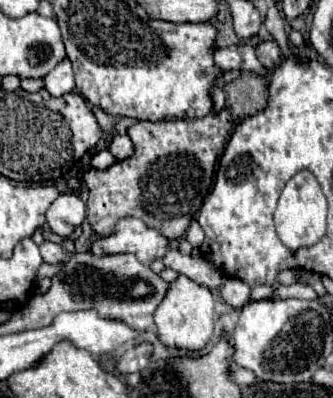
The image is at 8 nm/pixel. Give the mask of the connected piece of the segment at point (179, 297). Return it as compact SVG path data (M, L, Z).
M179 275L173 283L169 283L169 291L165 293L165 299L155 309L155 325L157 335L167 347L179 347L179 349L203 349L207 341L213 335L215 325L215 313L213 313L213 295L205 285L199 285L191 281L185 275Z

